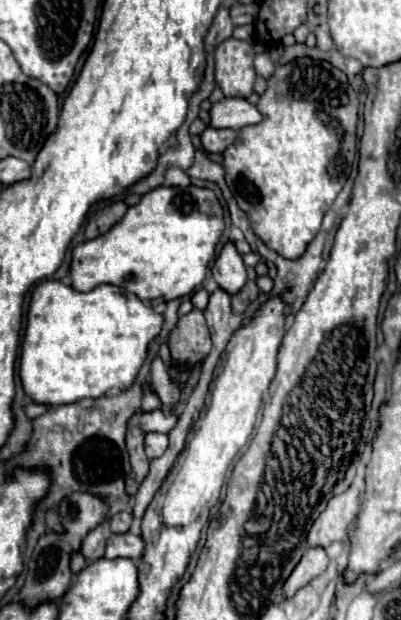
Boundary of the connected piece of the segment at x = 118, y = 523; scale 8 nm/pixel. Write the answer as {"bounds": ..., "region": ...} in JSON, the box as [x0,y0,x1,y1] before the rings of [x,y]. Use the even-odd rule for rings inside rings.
{"bounds":[110,511,132,533],"region":[[[122,511],[122,513],[116,513],[114,517],[110,517],[110,529],[112,533],[126,533],[132,525],[132,513],[128,511]]]}

